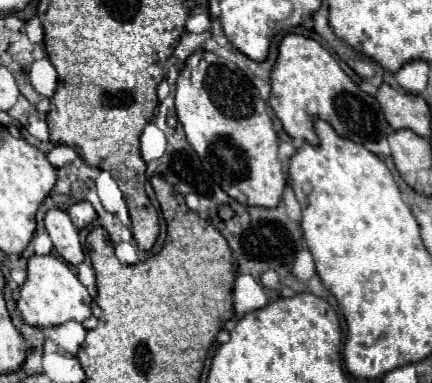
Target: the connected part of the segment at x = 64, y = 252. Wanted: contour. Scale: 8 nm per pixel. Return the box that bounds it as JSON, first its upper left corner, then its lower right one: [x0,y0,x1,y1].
[44,209,84,265]

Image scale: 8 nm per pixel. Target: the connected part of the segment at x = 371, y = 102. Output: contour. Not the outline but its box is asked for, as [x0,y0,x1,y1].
[270,33,386,145]

